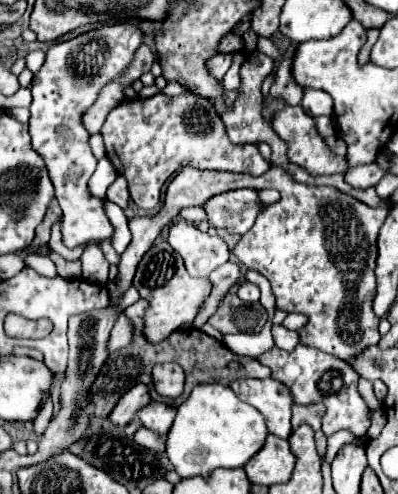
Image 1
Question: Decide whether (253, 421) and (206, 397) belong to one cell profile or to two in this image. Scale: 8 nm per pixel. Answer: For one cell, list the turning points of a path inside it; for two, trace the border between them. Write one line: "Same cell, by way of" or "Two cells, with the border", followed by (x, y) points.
Same cell, by way of (241, 419)

